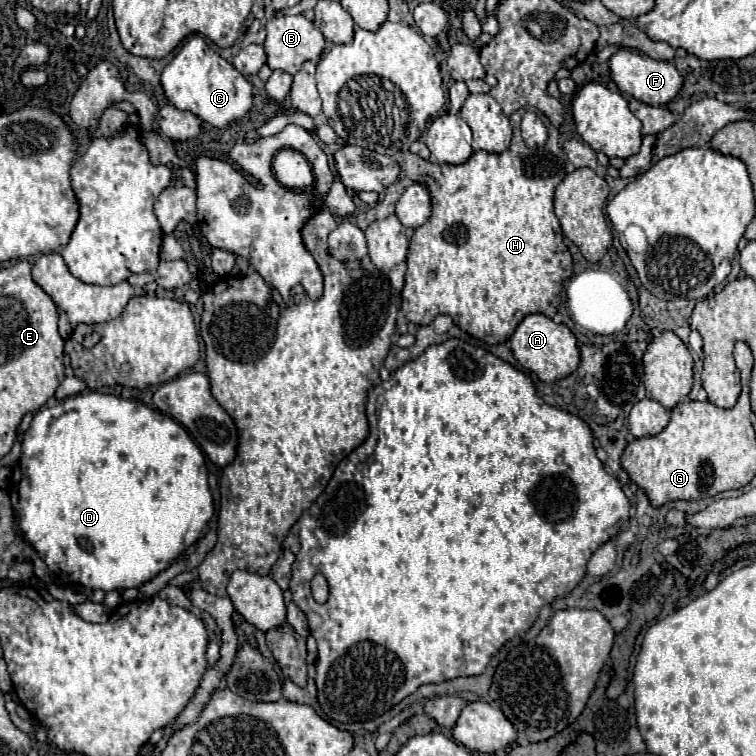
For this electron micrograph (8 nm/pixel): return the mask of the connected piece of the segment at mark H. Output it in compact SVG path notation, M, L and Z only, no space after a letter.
M526 109L522 111L516 111L512 117L510 117L510 123L512 123L512 129L514 129L514 135L512 135L512 145L504 151L504 153L488 153L488 151L476 151L466 163L462 165L438 165L438 163L432 163L432 161L426 161L418 155L412 155L412 153L406 153L404 155L404 163L400 163L402 167L402 173L400 173L400 181L396 181L394 185L390 185L382 199L378 201L378 205L366 213L360 213L358 215L358 227L364 231L368 227L368 221L376 221L376 219L384 219L386 215L392 213L394 205L396 205L396 199L398 199L398 193L402 193L410 183L414 181L420 181L424 183L428 189L430 189L430 195L432 195L432 215L430 219L414 231L412 239L410 239L410 249L408 249L408 273L406 273L406 285L402 289L402 313L406 315L406 319L410 323L416 323L416 325L428 325L430 321L434 321L436 315L450 315L458 327L466 333L470 333L472 337L478 337L482 339L486 335L486 343L488 345L498 345L498 343L504 343L506 339L510 339L510 335L514 333L514 329L518 327L518 323L530 315L530 313L542 313L546 317L554 317L556 315L556 309L558 309L558 291L562 289L562 281L568 279L572 275L572 257L570 257L570 251L568 247L564 245L564 235L562 235L562 227L558 223L558 217L554 215L554 189L556 185L564 179L566 175L566 169L564 169L564 161L560 155L554 155L546 149L528 149L520 137L520 119L522 115L526 113Z

